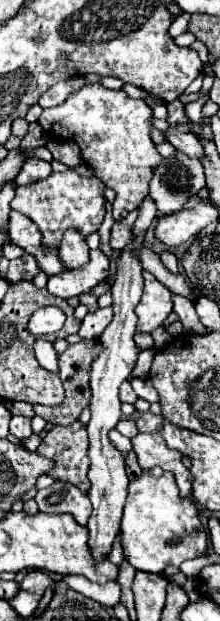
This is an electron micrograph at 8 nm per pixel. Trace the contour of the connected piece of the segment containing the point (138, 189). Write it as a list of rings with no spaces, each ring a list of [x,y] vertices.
[[[95,83],[71,93],[65,103],[43,109],[39,123],[51,141],[75,141],[81,149],[83,163],[117,193],[113,207],[133,211],[147,197],[153,167],[163,159],[149,137],[151,117],[153,113],[145,101],[131,99],[125,91],[111,91]]]

